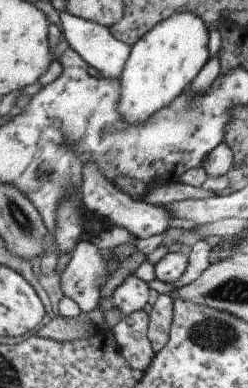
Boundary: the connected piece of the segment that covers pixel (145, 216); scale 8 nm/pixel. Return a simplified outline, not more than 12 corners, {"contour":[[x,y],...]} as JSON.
{"contour":[[84,170],[83,202],[137,239],[168,230],[165,206],[133,201],[102,170]]}

